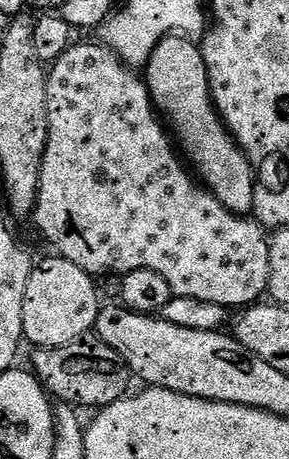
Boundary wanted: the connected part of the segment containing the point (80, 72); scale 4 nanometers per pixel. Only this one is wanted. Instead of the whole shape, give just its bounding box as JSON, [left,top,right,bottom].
[32,40,270,308]

